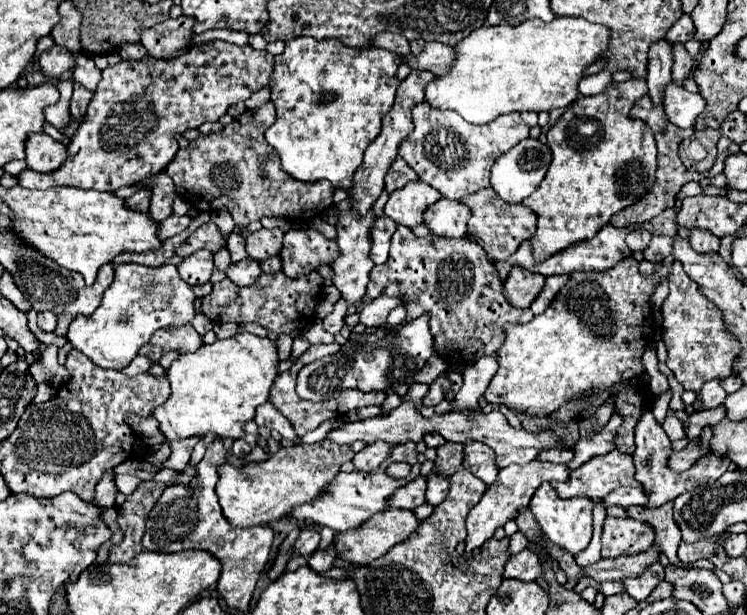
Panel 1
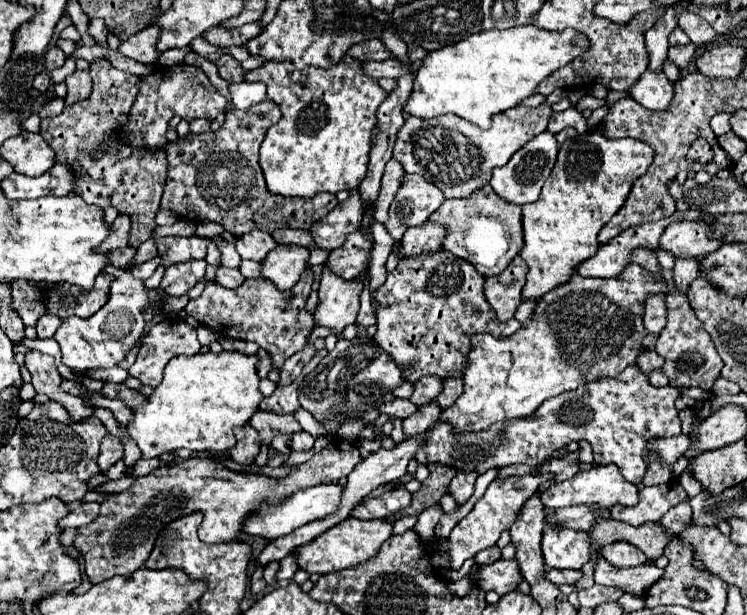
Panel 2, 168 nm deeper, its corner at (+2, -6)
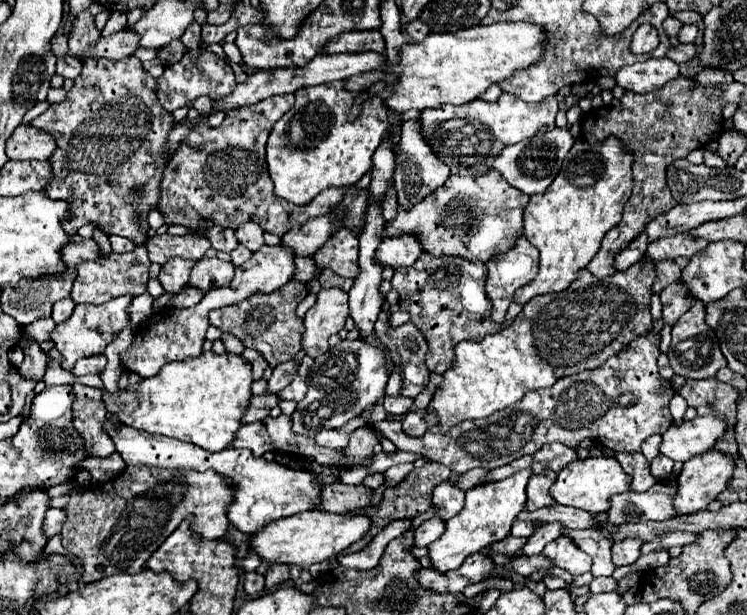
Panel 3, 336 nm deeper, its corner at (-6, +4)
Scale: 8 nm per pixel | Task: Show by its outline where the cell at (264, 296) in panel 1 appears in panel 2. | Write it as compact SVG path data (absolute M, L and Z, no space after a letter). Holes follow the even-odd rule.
M307 269L291 293L283 293L269 279L247 279L237 289L227 289L219 283L207 281L203 293L197 299L191 299L185 307L201 325L223 333L223 337L255 341L261 349L267 349L273 357L275 369L281 369L283 363L297 351L301 351L315 327L313 315L305 309L307 297L311 293L313 271ZM291 295L291 301L289 301Z

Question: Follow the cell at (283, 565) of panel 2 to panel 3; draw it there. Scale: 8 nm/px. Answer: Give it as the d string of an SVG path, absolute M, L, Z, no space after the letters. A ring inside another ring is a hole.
M271 565L267 569L267 573L265 573L265 589L271 591L273 587L285 583L287 579L289 579L289 567L285 567L285 565Z

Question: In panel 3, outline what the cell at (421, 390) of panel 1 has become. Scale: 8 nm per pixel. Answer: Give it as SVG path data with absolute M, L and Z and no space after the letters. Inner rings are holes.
M385 397L383 399L383 407L385 407L385 411L389 411L389 413L393 413L393 415L405 415L409 409L411 409L411 405L413 405L413 399L409 399L409 397Z

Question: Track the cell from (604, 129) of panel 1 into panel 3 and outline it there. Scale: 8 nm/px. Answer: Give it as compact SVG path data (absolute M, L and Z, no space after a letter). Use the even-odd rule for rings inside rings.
M607 139L601 145L589 145L587 141L577 141L571 151L567 153L561 173L553 179L549 189L543 195L533 195L529 205L523 211L523 233L529 239L533 247L539 249L541 261L539 261L539 273L537 277L515 291L513 301L525 305L529 299L537 295L547 295L547 293L559 293L569 289L569 285L577 279L577 273L593 259L597 253L605 233L619 225L623 207L629 199L629 189L633 187L631 183L631 165L633 157L621 147L621 141L617 139Z

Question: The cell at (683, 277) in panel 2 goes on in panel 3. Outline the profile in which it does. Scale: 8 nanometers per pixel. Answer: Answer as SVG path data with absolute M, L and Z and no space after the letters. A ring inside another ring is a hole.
M679 281L669 285L661 295L661 303L663 303L663 321L667 325L675 325L677 319L691 307L693 301L689 301L689 297L685 297L685 289L681 289Z

